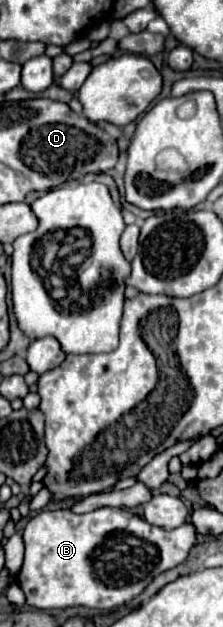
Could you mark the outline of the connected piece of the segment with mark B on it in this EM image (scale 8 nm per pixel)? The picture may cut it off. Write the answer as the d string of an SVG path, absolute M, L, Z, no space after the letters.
M102 507L82 515L68 509L40 511L28 521L22 537L26 553L16 583L24 591L26 603L36 609L66 609L80 605L98 611L112 611L114 607L122 607L138 597L156 575L180 565L188 557L188 551L196 545L194 525L184 523L176 529L164 531L120 507Z

